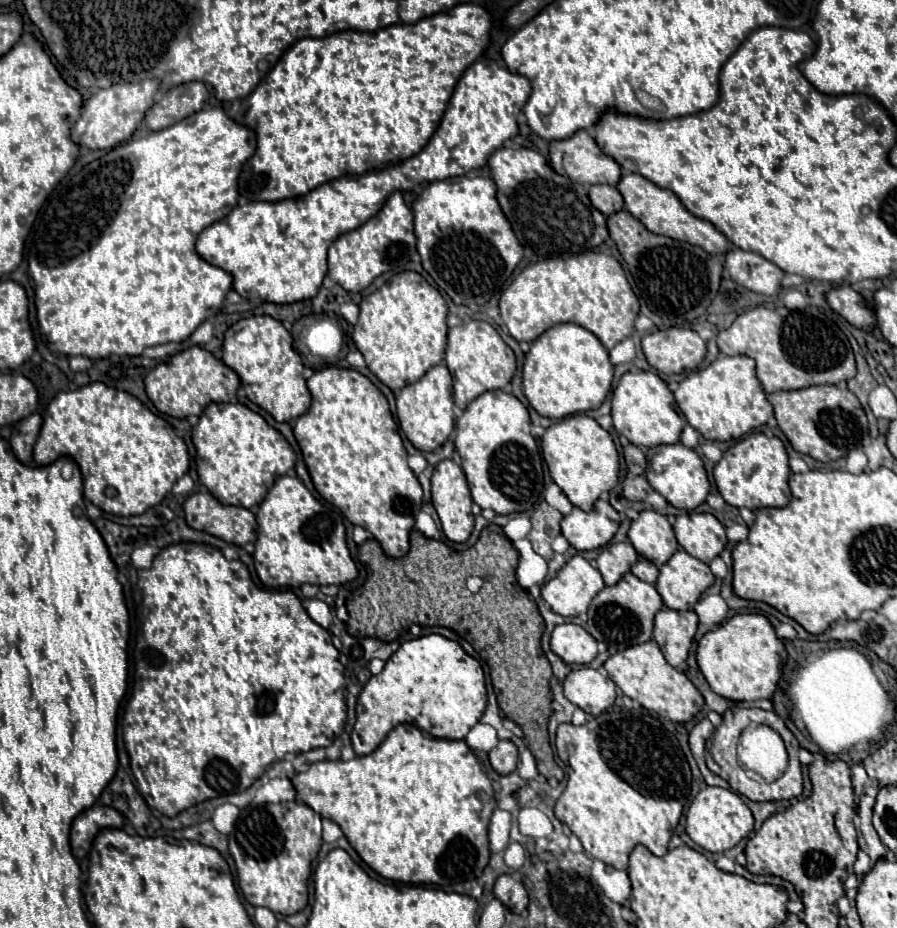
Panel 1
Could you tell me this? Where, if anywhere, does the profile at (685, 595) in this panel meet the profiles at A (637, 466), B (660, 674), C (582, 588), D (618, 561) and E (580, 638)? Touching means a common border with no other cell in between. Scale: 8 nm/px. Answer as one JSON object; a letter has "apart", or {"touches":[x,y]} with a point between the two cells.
{"A":"apart","B":"apart","C":"apart","D":"apart","E":"apart"}

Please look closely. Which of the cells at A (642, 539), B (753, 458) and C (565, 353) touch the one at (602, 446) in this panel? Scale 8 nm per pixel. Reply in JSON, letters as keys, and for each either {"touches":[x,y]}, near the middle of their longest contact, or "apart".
{"A":"apart","B":"apart","C":{"touches":[570,415]}}

